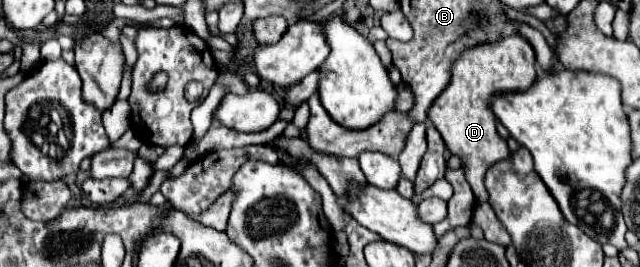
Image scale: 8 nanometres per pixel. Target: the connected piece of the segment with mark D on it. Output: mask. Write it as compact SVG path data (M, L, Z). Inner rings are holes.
M522 36L502 38L494 44L482 44L474 50L466 50L452 66L452 82L428 110L428 120L442 134L446 148L462 160L462 170L478 202L486 202L488 192L484 186L486 170L510 158L506 140L496 132L496 116L490 108L494 94L528 90L536 80L536 56L530 42Z

